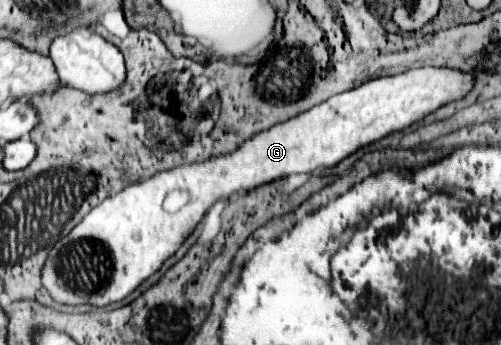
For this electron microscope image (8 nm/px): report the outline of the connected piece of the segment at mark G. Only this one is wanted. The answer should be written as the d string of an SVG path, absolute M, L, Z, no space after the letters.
M419 67L409 69L399 75L379 77L373 81L363 83L361 87L343 91L317 107L279 123L253 139L245 141L237 151L225 157L211 157L205 163L195 165L181 165L171 171L161 171L151 179L129 185L117 195L107 197L95 209L91 209L83 221L63 239L59 239L53 249L49 251L49 259L43 267L43 287L57 303L67 305L95 305L105 307L109 303L125 299L143 279L153 275L161 263L177 251L181 241L193 231L199 219L211 209L211 205L221 195L237 195L239 191L255 189L263 183L269 183L279 177L287 177L291 173L311 173L317 167L333 167L357 149L375 143L395 131L403 131L413 123L421 121L429 113L437 111L439 107L463 99L475 85L475 75L465 73L459 69L445 69L445 67Z

